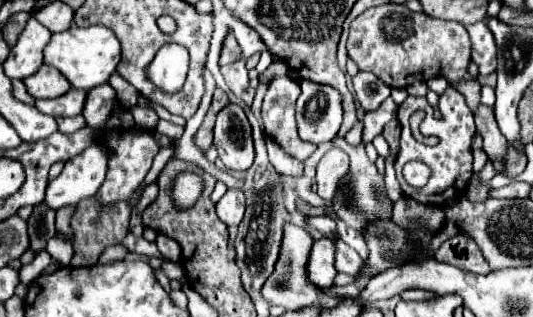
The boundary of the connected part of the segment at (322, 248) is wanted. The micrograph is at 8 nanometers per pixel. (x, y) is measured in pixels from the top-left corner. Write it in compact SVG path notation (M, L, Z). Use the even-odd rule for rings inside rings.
M322 238L312 246L310 260L306 264L306 274L310 282L322 290L328 290L334 286L334 242Z

